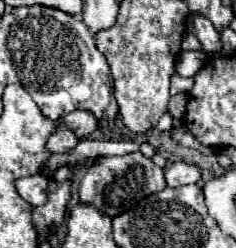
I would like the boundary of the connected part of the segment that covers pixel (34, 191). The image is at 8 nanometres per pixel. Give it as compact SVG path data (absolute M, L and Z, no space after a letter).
M36 174L28 178L20 178L16 182L16 190L32 206L42 206L46 204L46 198L48 198L48 176Z

